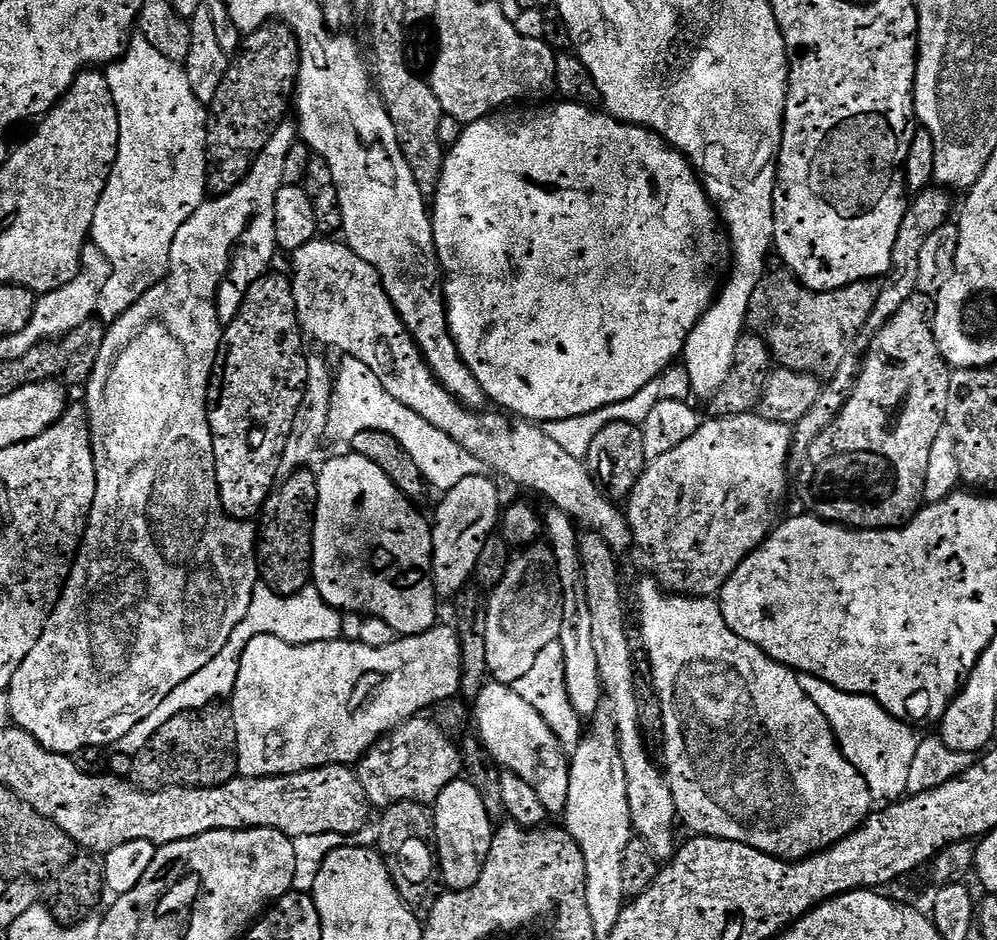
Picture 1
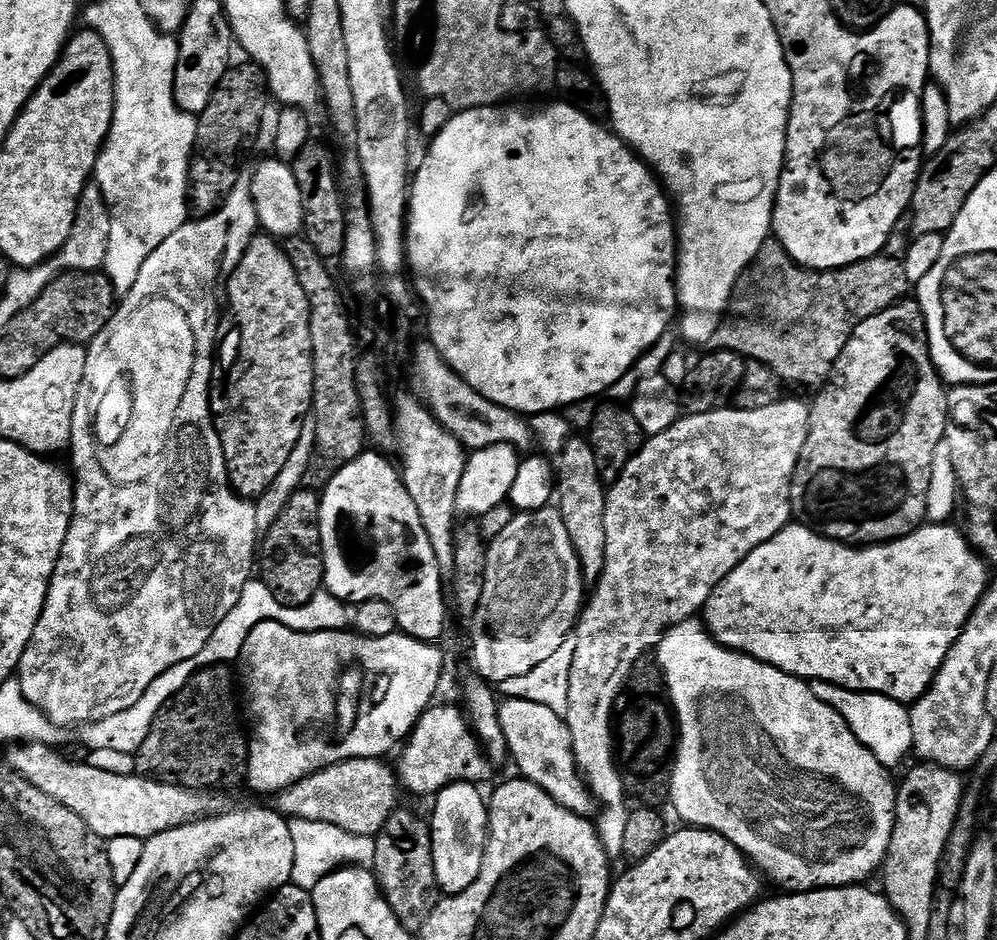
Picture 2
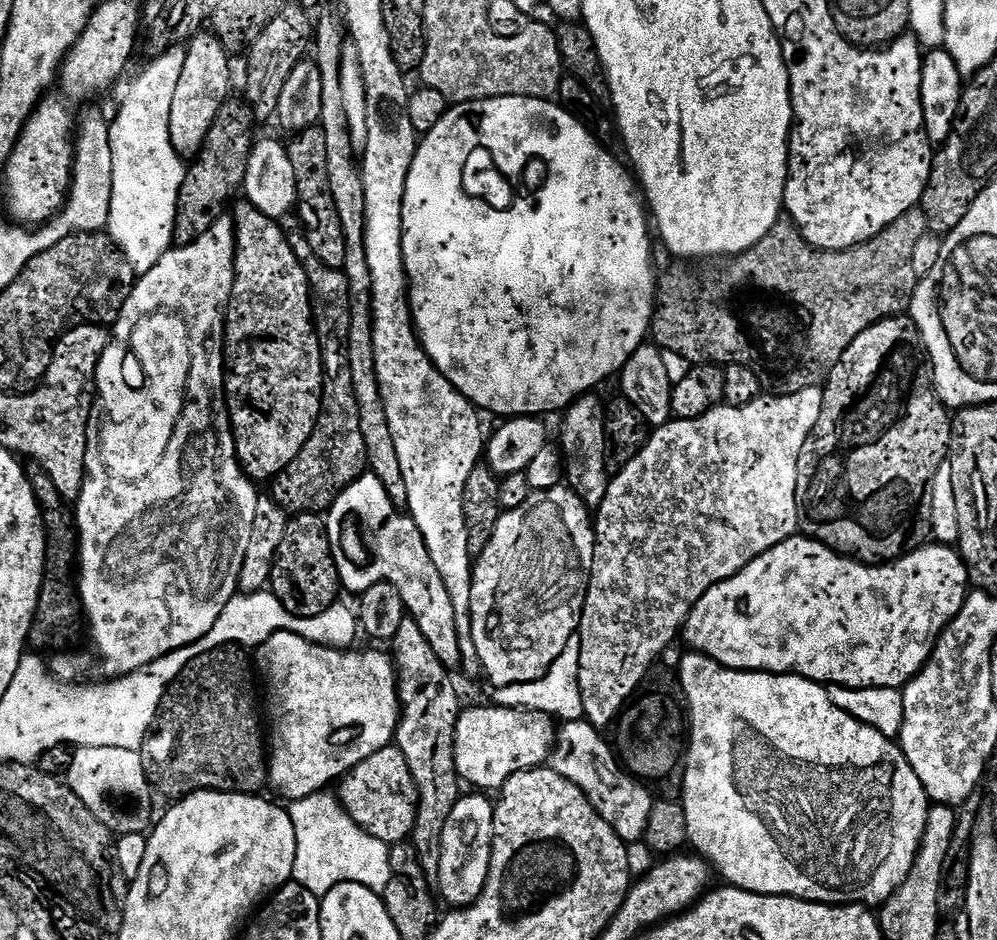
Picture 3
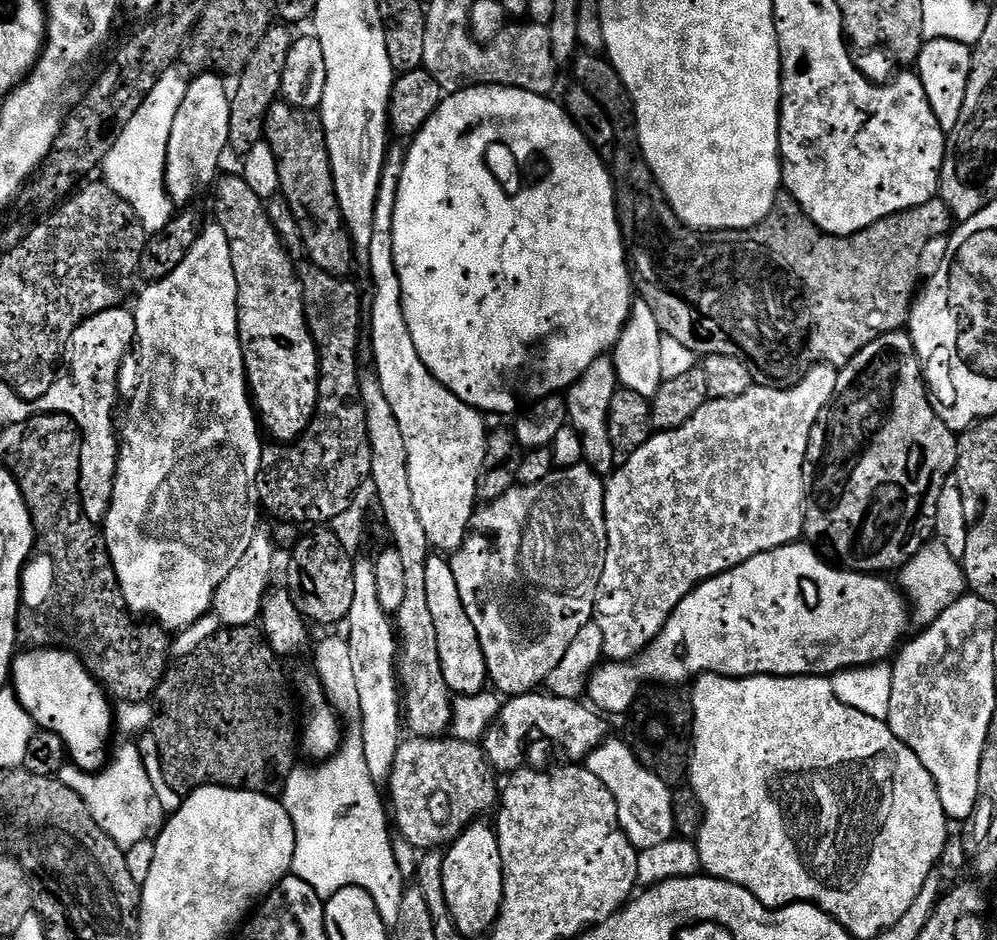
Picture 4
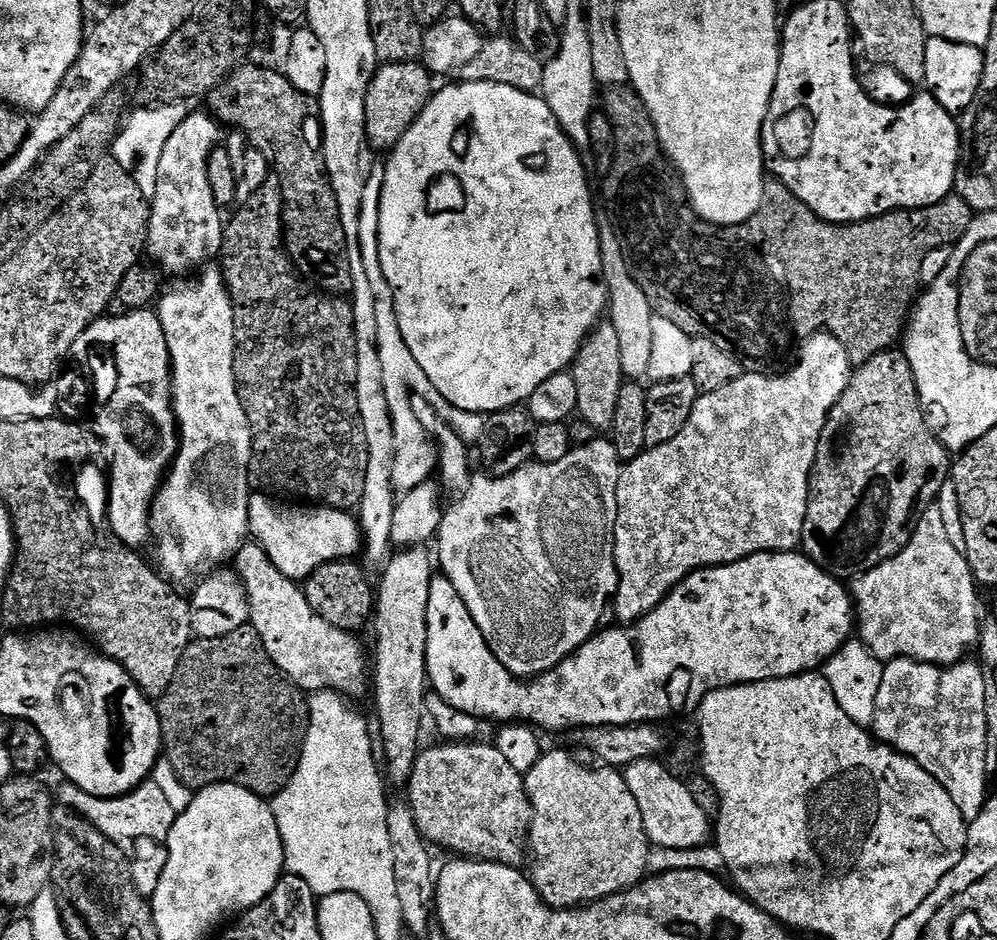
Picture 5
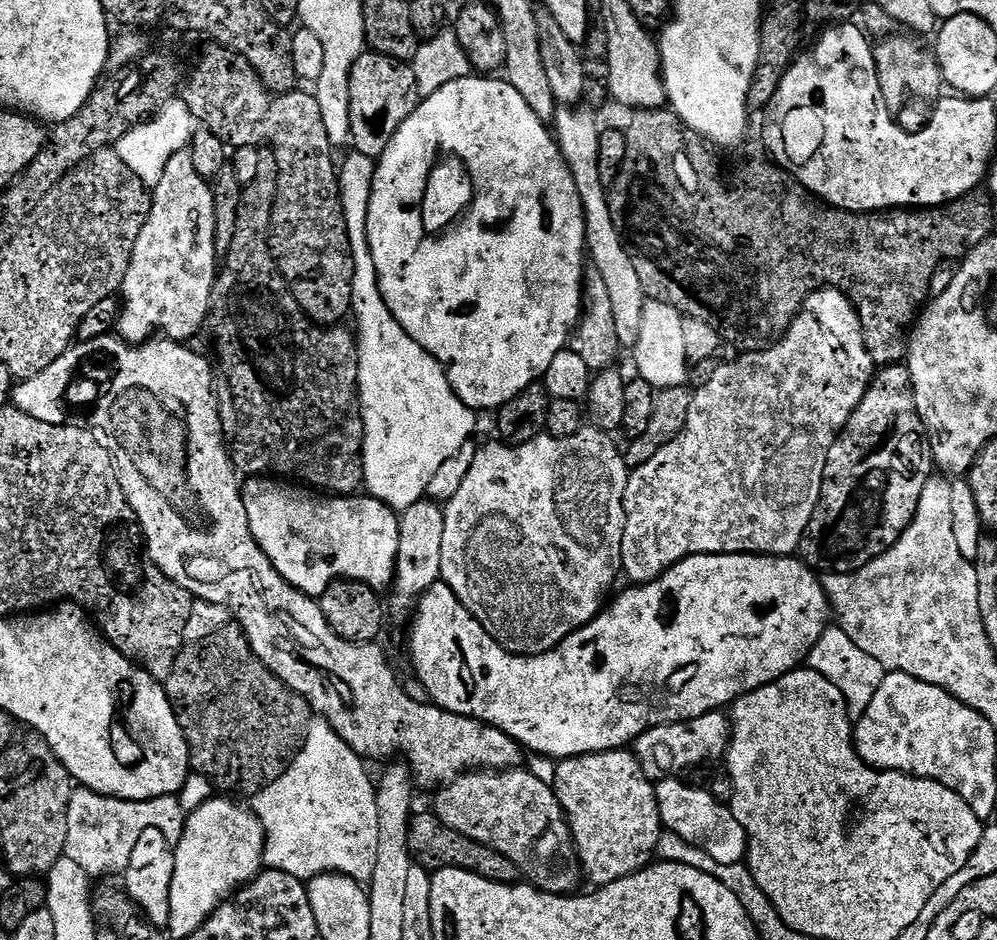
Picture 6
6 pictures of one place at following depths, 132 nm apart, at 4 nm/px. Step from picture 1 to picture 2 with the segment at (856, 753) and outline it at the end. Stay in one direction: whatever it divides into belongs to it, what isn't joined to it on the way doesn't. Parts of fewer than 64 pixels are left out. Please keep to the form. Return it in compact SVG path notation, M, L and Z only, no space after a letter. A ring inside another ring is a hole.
M817 683L815 689L822 702L826 702L834 710L838 710L842 718L846 718L858 742L866 746L866 750L870 750L874 758L878 758L878 762L882 762L885 768L895 770L907 758L908 752L910 756L913 751L912 713L905 705L899 704L889 696L882 696L879 692L851 692L833 684L821 683Z

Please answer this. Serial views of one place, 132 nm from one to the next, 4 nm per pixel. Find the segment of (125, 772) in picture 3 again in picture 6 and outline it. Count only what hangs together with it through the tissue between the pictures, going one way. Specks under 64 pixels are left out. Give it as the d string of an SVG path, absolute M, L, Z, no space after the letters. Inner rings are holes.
M83 786L77 787L70 798L66 846L64 855L82 866L93 878L107 872L123 874L130 866L130 854L134 845L142 838L142 830L162 830L166 842L175 846L184 833L186 813L176 796L159 796L153 800L117 800L115 796L103 796Z

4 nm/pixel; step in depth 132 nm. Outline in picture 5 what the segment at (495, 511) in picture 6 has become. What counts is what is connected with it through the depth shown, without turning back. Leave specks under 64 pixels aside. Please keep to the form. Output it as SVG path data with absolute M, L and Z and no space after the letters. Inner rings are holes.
M597 438L589 442L589 444L581 444L573 446L564 458L558 462L550 462L549 464L542 464L537 462L529 462L523 464L518 470L514 470L514 474L506 474L505 476L490 476L487 474L479 474L480 476L473 475L468 481L468 487L459 493L460 501L453 506L452 509L445 511L440 517L440 531L435 537L434 545L440 551L440 560L438 556L438 568L447 580L454 582L454 590L458 590L458 594L462 598L462 602L466 602L466 610L470 610L470 614L474 618L474 622L478 626L478 630L482 630L482 638L486 638L486 642L490 646L490 650L498 658L498 662L502 662L502 666L506 666L506 670L511 676L517 678L531 678L533 676L540 676L544 672L550 672L563 662L563 660L577 652L580 647L591 640L596 635L598 629L601 627L600 619L604 616L604 607L609 607L610 601L615 597L616 587L620 579L618 578L618 570L614 562L614 526L616 525L616 515L618 514L618 502L616 501L616 491L618 490L618 478L620 477L620 469L622 462L618 458L618 454L614 450L611 439Z

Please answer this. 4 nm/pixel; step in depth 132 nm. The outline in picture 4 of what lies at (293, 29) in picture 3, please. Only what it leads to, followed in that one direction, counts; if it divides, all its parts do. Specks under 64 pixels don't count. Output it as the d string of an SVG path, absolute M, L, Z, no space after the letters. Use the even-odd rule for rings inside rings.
M288 26L269 28L266 38L262 38L262 42L258 42L258 47L255 48L254 54L250 54L250 62L246 62L243 72L239 73L238 79L235 81L235 83L237 82L236 92L234 88L230 96L232 105L230 106L230 138L228 139L228 146L233 153L237 152L237 157L244 157L247 152L254 150L254 146L258 146L265 139L264 123L268 117L268 112L273 104L281 99L283 70L286 69L286 58L290 55L294 41L294 33L292 34L292 32L293 29Z

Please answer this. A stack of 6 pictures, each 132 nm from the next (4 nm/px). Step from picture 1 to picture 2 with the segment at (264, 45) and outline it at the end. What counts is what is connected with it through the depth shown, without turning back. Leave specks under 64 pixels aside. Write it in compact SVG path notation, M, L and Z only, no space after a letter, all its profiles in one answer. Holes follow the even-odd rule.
M244 62L241 68L233 67L218 82L206 110L199 113L196 121L196 146L192 153L192 166L188 170L188 206L193 217L210 216L224 205L224 200L239 182L244 155L252 148L252 136L260 132L264 120L264 107L270 101L268 75L255 62Z

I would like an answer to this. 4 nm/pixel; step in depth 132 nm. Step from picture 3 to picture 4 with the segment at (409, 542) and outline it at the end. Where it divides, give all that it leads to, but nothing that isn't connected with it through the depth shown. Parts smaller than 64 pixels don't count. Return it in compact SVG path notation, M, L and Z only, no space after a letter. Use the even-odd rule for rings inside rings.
M429 559L426 566L426 602L430 602L430 618L434 618L438 658L442 664L446 686L457 697L473 696L485 691L489 679L484 651L478 642L478 634L462 606L462 598L458 594L458 582L454 582L452 565L447 559Z

